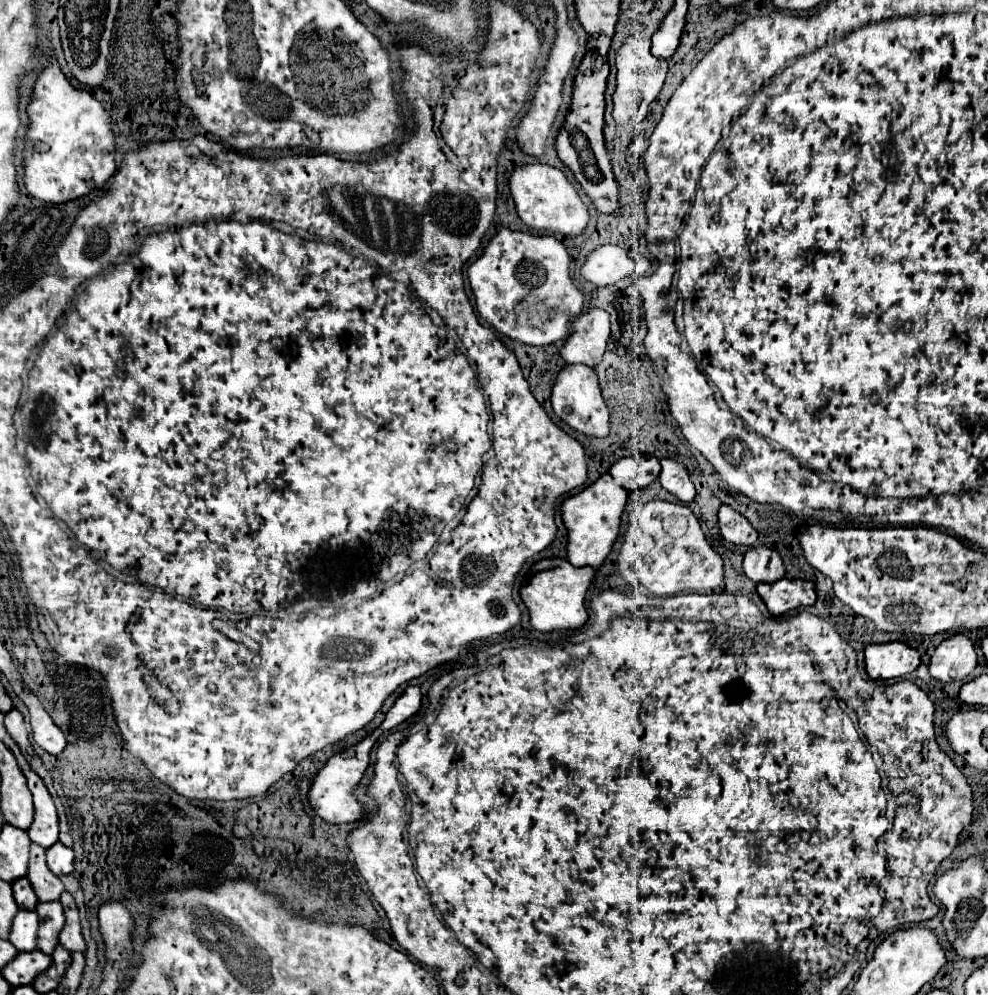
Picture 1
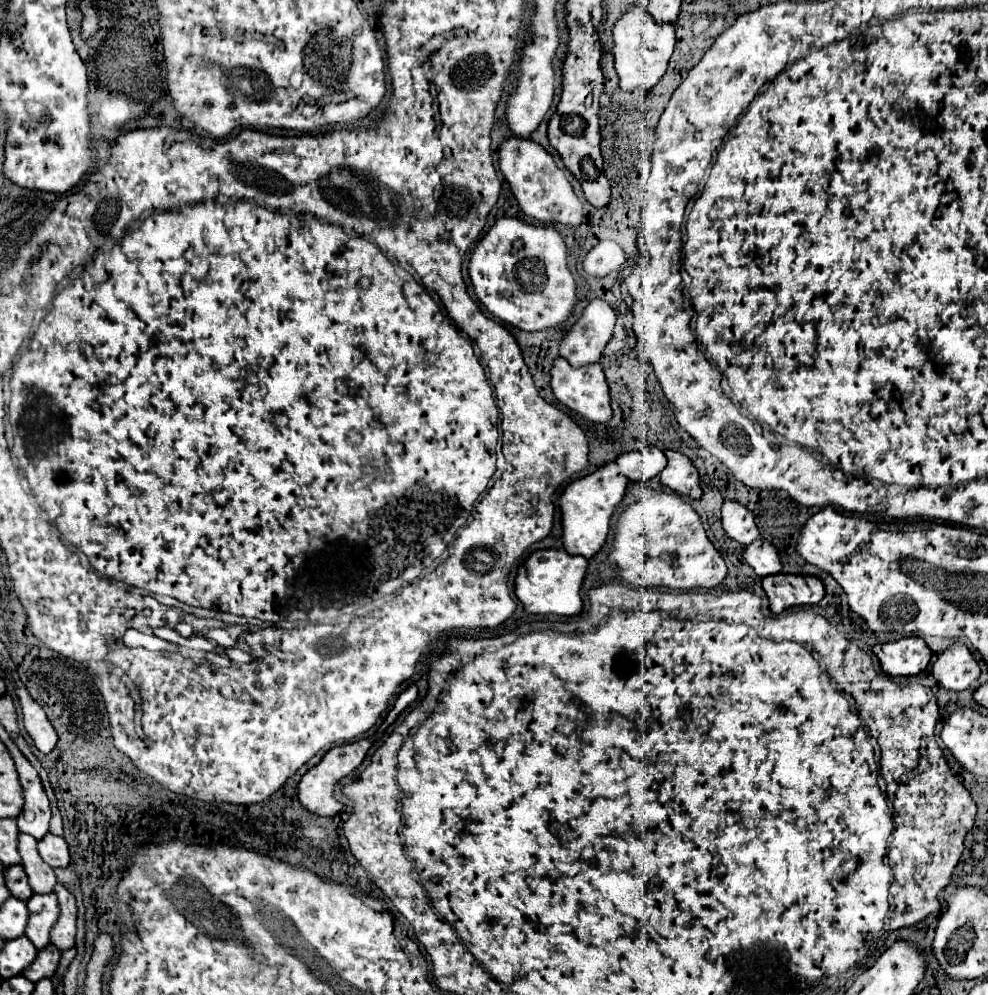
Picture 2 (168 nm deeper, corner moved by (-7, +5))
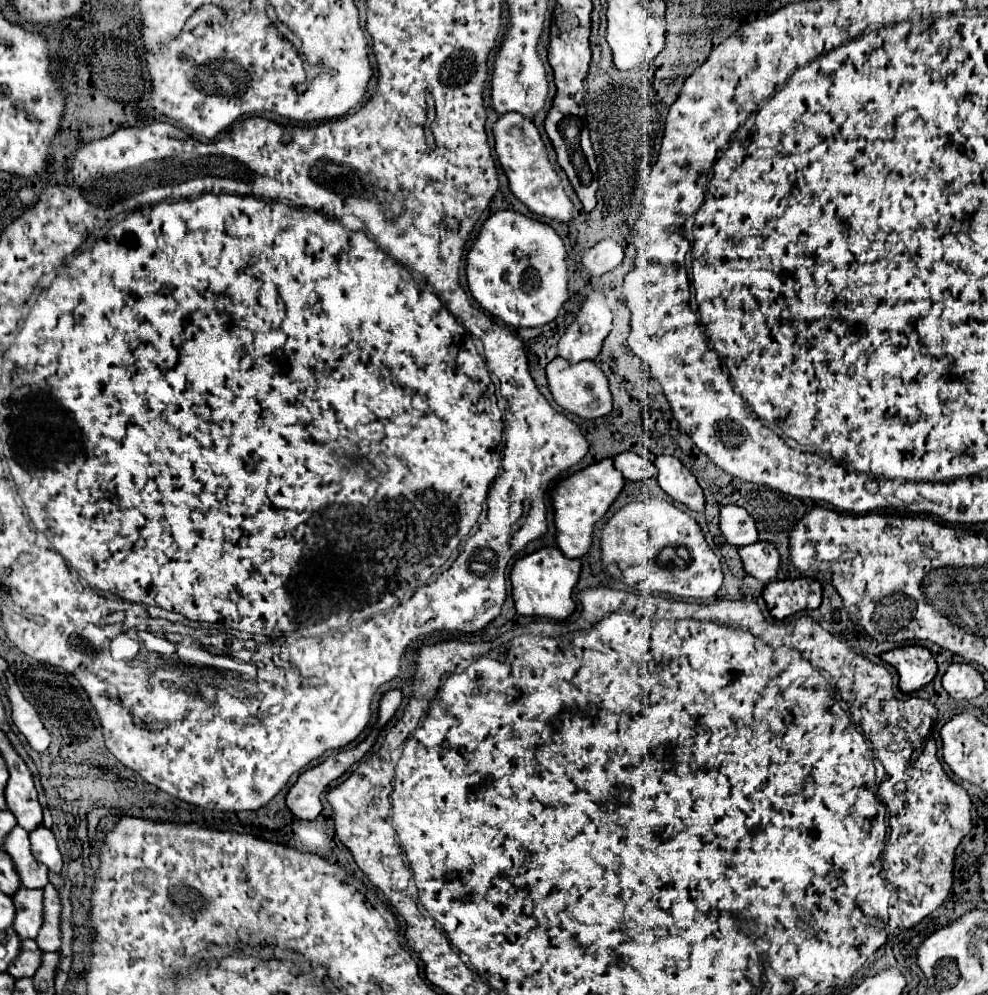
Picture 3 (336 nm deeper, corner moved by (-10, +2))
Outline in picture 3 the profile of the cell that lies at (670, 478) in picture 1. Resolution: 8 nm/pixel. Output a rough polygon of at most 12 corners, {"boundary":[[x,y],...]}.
{"boundary":[[659,455],[659,487],[703,513],[703,489],[677,457]]}

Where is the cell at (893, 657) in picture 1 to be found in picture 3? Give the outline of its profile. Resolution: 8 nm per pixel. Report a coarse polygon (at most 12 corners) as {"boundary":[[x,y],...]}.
{"boundary":[[927,647],[881,653],[899,673],[899,689],[931,683],[937,663]]}

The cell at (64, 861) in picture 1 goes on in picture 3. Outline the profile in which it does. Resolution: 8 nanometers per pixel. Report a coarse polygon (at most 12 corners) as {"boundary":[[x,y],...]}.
{"boundary":[[39,825],[29,833],[31,851],[49,871],[63,867],[53,833]]}

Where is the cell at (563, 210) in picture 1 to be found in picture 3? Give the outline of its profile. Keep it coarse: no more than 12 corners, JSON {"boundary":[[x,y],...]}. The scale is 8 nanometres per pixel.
{"boundary":[[503,113],[495,151],[513,195],[569,221],[573,203],[535,123]]}

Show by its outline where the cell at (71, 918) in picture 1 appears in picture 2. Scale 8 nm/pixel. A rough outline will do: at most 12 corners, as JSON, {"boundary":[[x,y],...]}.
{"boundary":[[62,884],[54,894],[60,918],[52,944],[60,950],[76,946],[76,898]]}

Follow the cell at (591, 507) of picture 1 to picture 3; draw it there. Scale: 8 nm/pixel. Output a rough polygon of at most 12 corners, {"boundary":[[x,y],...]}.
{"boundary":[[613,459],[551,491],[555,541],[583,557],[625,485]]}

